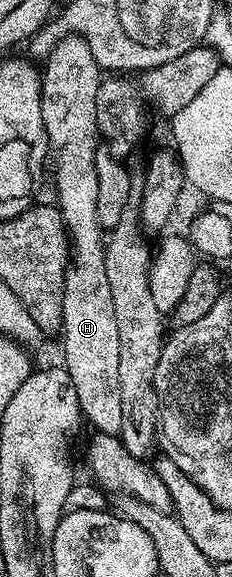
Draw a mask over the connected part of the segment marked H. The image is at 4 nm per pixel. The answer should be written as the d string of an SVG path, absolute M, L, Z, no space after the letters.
M68 34L67 37L59 39L46 55L44 66L41 66L41 77L43 87L41 88L41 120L45 124L47 133L47 150L51 158L55 161L55 194L59 197L57 209L59 215L63 218L63 224L67 228L69 235L69 262L66 272L63 274L63 317L61 319L61 331L63 330L63 359L62 365L69 372L73 380L73 388L77 388L77 400L82 417L87 418L96 426L98 433L103 436L115 436L119 434L121 428L121 384L117 380L117 364L121 361L121 340L117 336L117 312L113 312L113 292L109 288L109 276L105 276L105 232L97 224L97 168L95 167L95 152L101 146L101 131L97 124L97 92L101 81L101 71L99 65L89 52L89 44L77 34Z

